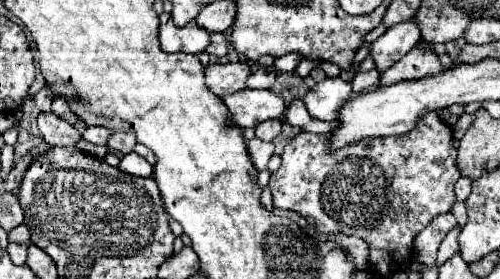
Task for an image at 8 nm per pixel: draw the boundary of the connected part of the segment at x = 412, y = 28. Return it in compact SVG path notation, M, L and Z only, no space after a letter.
M412 18L404 24L392 26L376 42L370 44L370 58L374 60L376 70L380 74L386 72L390 66L394 66L420 40L418 24L414 22L416 20Z

